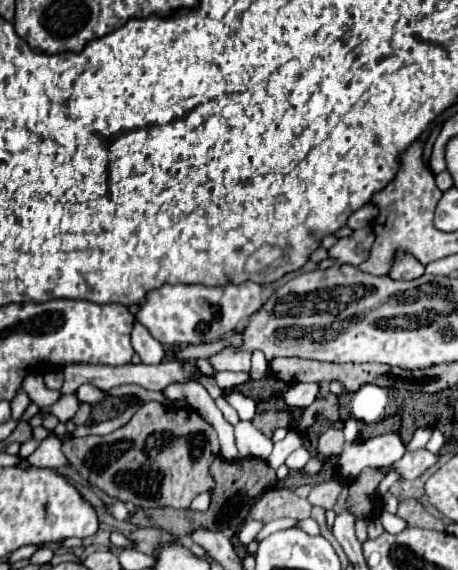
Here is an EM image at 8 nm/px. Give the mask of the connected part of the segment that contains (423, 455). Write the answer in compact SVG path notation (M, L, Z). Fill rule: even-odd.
M417 449L417 451L407 451L399 461L387 465L387 467L379 467L381 473L399 473L403 479L417 479L427 467L431 467L435 461L439 459L439 455L429 453L427 449Z

